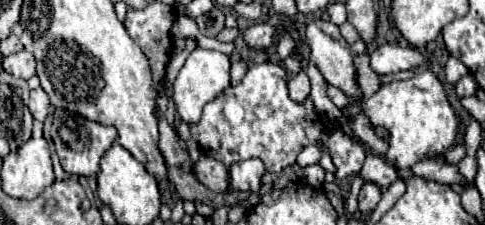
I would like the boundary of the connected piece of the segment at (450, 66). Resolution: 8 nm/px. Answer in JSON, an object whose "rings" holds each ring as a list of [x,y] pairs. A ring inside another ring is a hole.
{"rings":[[[453,56],[447,60],[445,64],[445,74],[447,74],[447,82],[449,84],[455,84],[457,80],[461,80],[465,74],[469,74],[467,66],[461,62],[461,60],[455,60]]]}

